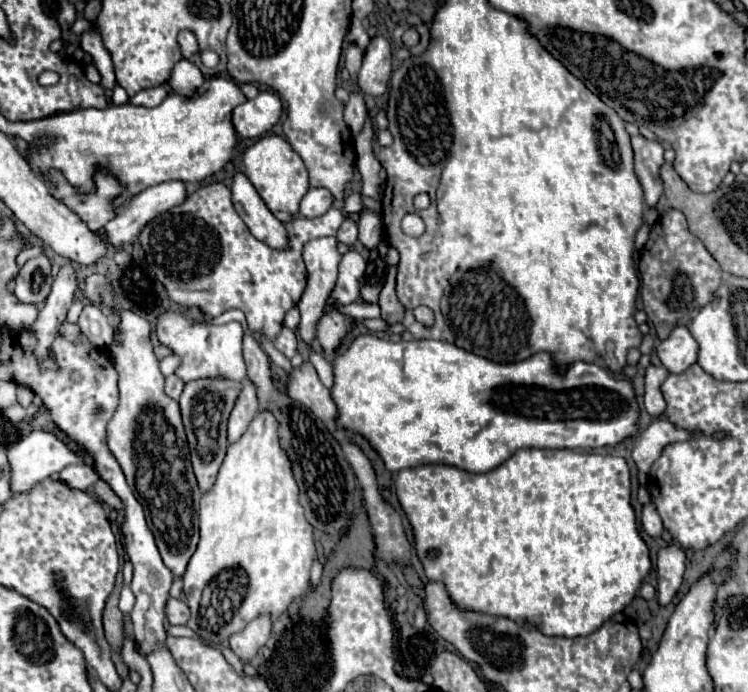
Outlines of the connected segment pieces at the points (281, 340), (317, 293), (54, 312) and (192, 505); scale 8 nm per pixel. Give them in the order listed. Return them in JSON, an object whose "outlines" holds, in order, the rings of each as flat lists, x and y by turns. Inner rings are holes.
{"outlines":[[[283,325,283,329,281,329,281,333,275,337,275,347,279,349,279,351,283,351,289,359,295,355,295,351,297,351,297,339,295,339,295,333,289,329,289,327,285,327]],[[319,237,315,241,305,243,303,261,305,261,305,267,309,273,309,283,307,283,307,289,303,291,300,301,297,303,301,316,299,335,307,345,311,345,311,341,315,339,315,323,321,319,323,309,325,309,325,301,327,301,329,293,333,291,335,279,337,279,337,265,341,261,341,253,337,251,337,239,335,237]],[[71,263,63,265,53,281,53,289,49,293,49,297,45,299,45,303,41,305,39,311,39,319,29,327,35,335,37,335,37,349,35,355,39,357,43,367,51,367,57,369,58,366,53,361,47,359,49,355,49,345,53,343,55,335,59,335,59,325,65,321,67,317,67,309,73,303,75,291,77,291,77,271]],[[119,311,121,337,109,345,115,369,119,371,119,407,107,423,107,445,119,461,127,483,141,501,147,525,155,537,163,563,173,575,183,575,187,559,199,541,199,499,201,491,193,475,187,437,181,423,179,403,167,399,163,375,149,341,149,323,131,313]]]}

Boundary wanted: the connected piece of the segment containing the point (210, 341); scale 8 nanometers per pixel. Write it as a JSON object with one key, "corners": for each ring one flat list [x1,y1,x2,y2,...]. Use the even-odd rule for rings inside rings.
{"corners":[[165,311,157,317,155,327,157,339,161,345,169,347,175,355,181,357,181,365,177,367,175,375,179,379,193,381,193,379,205,379,205,377,223,377,223,379,245,379,245,361,241,355,241,337,243,329,239,323,197,323,197,321,185,321,185,313,181,311]]}

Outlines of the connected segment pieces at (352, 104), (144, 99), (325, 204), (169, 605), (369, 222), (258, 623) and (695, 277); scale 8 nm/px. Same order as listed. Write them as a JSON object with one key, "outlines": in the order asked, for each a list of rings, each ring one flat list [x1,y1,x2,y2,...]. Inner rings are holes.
{"outlines":[[[351,93,351,99,345,107,345,123,347,127,351,129,353,135,357,135,361,129,363,129,363,123,365,123,365,117,367,117,367,109,365,109,365,101,361,97,361,93]],[[163,83,163,85,157,85,153,89,143,89,143,91,135,93,129,99,129,103,131,105,141,105,141,107,157,107,169,93,171,93,171,87,167,83]],[[309,189,301,201,299,213,307,219,313,219,327,213,331,205,333,205,333,195,327,189]],[[169,597,165,603,165,615,171,625,185,625,189,619,189,607,183,599]],[[363,209,357,225,359,225,359,241,367,249,373,249,383,241,383,223,373,209]],[[261,615,259,619,251,621,241,633,235,633,229,639,231,651,239,657,243,665,249,663,257,655,257,651,267,643,271,627,273,627,271,619,267,619,267,615]],[[669,209,653,225,649,241,643,247,641,263,641,299,647,317,653,321,657,337,663,341,669,337,673,327,689,325,691,319,715,299,715,291,721,285,723,271,705,245,687,229,685,215]]]}

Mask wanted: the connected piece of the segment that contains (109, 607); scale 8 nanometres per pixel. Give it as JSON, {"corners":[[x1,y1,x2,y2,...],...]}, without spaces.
{"corners":[[119,573,117,577,117,583,115,583,115,589,111,591,107,603,105,603,105,609,103,609,103,629,105,629,105,639,109,641,111,649,115,653,119,653,119,647,123,645,123,613,119,611,117,607,117,601,119,601,119,591,123,587,123,577]]}

